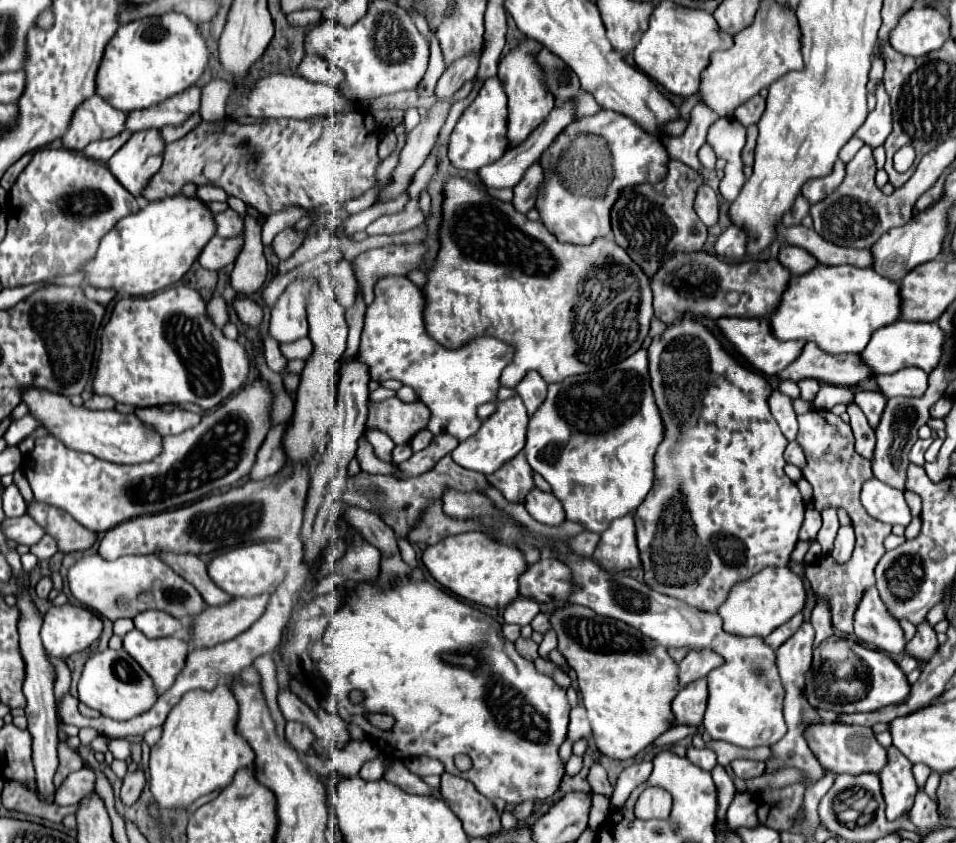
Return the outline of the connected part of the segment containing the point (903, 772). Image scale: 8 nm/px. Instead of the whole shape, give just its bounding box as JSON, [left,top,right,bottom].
[879,746,917,820]

